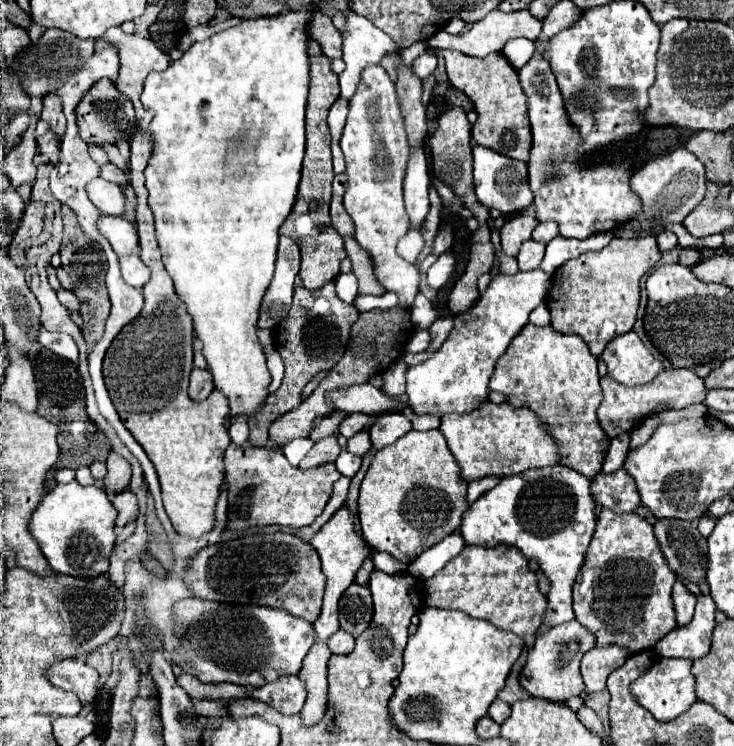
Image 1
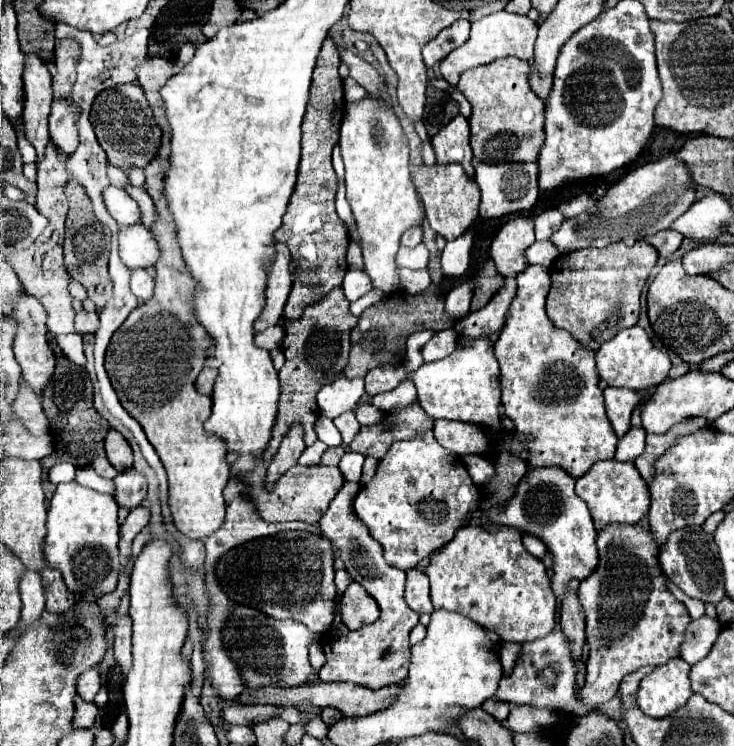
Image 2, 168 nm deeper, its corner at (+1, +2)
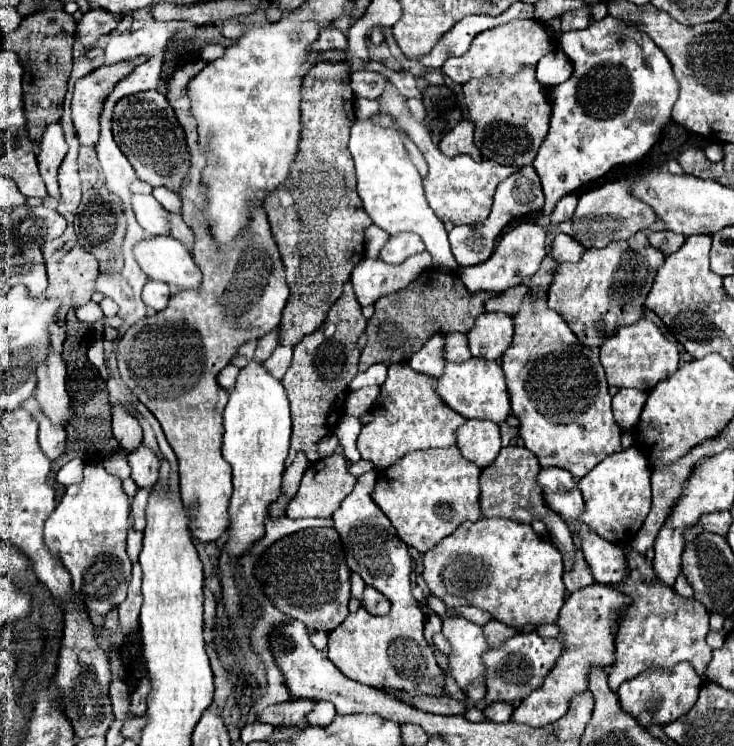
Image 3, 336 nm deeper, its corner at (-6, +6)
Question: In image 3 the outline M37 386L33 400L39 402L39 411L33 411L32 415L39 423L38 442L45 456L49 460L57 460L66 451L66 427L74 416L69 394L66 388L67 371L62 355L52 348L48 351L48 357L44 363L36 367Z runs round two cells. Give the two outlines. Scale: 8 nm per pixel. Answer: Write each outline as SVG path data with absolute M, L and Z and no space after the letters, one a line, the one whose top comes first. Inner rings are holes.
M50 348L47 359L36 367L36 377L33 400L39 402L39 412L45 414L55 427L66 428L74 416L74 409L67 393L67 371L62 355Z
M33 411L32 415L39 423L38 442L41 450L49 460L57 460L66 451L66 429L55 427L49 418L39 411Z

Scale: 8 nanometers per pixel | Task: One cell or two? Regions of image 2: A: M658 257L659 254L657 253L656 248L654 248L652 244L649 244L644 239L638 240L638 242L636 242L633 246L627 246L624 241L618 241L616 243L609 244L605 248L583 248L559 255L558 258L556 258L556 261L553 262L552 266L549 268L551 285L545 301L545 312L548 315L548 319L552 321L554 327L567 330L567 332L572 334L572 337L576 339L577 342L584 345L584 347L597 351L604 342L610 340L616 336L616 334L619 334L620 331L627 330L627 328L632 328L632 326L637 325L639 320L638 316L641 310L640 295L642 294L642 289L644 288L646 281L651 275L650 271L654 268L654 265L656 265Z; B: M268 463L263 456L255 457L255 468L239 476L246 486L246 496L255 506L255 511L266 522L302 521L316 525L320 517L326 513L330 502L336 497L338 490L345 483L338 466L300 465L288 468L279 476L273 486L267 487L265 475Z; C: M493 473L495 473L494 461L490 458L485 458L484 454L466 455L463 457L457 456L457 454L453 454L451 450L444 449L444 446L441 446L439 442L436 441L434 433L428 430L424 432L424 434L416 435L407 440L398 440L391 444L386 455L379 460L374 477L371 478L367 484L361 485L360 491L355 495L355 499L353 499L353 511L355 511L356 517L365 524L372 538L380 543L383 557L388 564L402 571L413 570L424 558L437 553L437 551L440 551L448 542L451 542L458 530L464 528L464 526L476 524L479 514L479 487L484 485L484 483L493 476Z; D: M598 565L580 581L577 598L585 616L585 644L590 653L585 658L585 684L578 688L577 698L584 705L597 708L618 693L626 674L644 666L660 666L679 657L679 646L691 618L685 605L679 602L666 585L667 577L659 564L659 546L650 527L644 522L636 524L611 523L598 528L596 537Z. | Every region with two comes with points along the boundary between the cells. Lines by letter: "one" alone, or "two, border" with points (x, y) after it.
A: one
B: one
C: two, border (461, 457), (461, 462), (467, 474), (478, 487)
D: one

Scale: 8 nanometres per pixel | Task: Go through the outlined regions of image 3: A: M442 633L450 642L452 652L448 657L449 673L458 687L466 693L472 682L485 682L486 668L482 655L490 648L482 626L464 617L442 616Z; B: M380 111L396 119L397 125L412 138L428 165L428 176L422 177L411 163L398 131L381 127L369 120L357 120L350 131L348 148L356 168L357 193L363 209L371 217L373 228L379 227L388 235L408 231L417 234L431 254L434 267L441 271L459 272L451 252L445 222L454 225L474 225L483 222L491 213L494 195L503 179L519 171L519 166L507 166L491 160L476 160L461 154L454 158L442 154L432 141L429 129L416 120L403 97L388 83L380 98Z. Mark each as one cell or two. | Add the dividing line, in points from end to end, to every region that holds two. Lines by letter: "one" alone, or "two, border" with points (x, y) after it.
A: one
B: two, border (424, 177), (421, 182), (427, 203), (443, 223)

